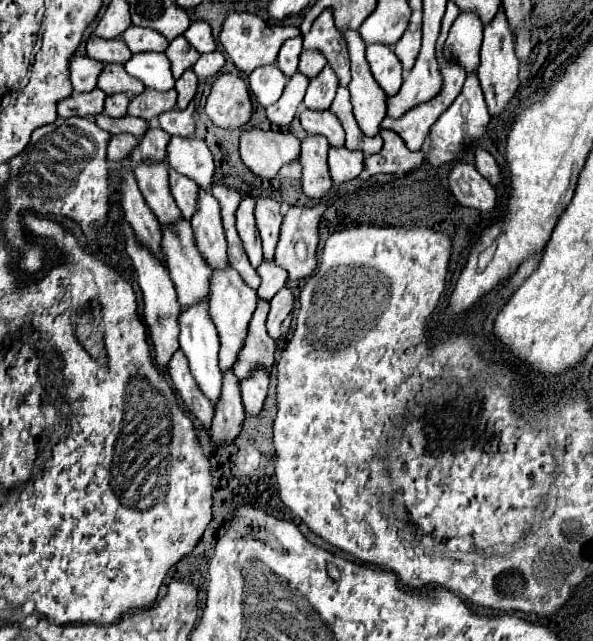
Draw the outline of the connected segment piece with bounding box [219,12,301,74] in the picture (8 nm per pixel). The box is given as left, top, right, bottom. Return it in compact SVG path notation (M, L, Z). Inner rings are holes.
M231 12L231 14L227 14L227 18L223 22L223 28L219 32L219 42L223 44L225 52L233 60L233 64L241 72L251 74L259 66L273 64L277 60L277 52L283 46L283 42L289 40L289 38L295 38L299 34L301 32L295 26L269 26L265 20L261 20L255 14L249 14L249 12Z

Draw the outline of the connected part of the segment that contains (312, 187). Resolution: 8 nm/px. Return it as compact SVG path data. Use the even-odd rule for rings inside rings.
M305 136L301 142L299 162L303 166L303 192L309 198L321 198L331 188L331 176L327 168L329 144L323 136Z

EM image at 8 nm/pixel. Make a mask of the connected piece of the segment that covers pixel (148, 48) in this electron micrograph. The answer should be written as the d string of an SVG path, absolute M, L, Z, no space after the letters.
M129 26L123 34L121 40L127 44L131 52L165 52L169 42L165 36L151 28L139 28L139 26Z

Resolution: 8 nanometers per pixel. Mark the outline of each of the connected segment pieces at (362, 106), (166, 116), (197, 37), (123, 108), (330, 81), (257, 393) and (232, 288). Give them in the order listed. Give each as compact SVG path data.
M343 30L351 56L351 104L353 114L361 132L375 136L379 132L381 120L385 118L387 96L371 76L369 64L365 60L365 44L357 30Z
M193 102L185 108L185 110L179 110L179 108L173 108L169 112L163 112L159 116L159 126L169 132L171 136L193 136L195 132L195 122L193 122L193 112L195 112L195 106Z
M203 20L193 22L183 36L185 36L187 42L189 42L193 48L197 48L199 52L213 52L213 50L215 50L215 40L213 40L211 28L209 28L209 24L203 22Z
M111 94L105 98L105 114L113 116L113 118L121 118L127 112L127 104L129 104L129 96L127 94Z
M327 64L323 68L323 72L319 72L319 76L315 76L315 80L309 82L307 94L305 94L305 106L311 110L325 110L331 106L335 92L339 86L339 78L335 76L335 72L331 72L331 66Z
M261 366L253 368L251 376L243 378L243 382L241 382L241 398L243 398L243 406L245 406L247 414L259 414L261 412L263 400L267 396L267 384L269 384L267 372Z
M231 266L219 268L219 272L211 274L209 314L217 326L219 340L221 340L221 352L219 352L221 370L231 370L235 356L247 336L247 324L249 324L251 314L255 310L255 302L257 302L257 292L253 288L247 288L247 284L243 284L243 278L239 276L239 272L235 272L235 268L231 268Z

